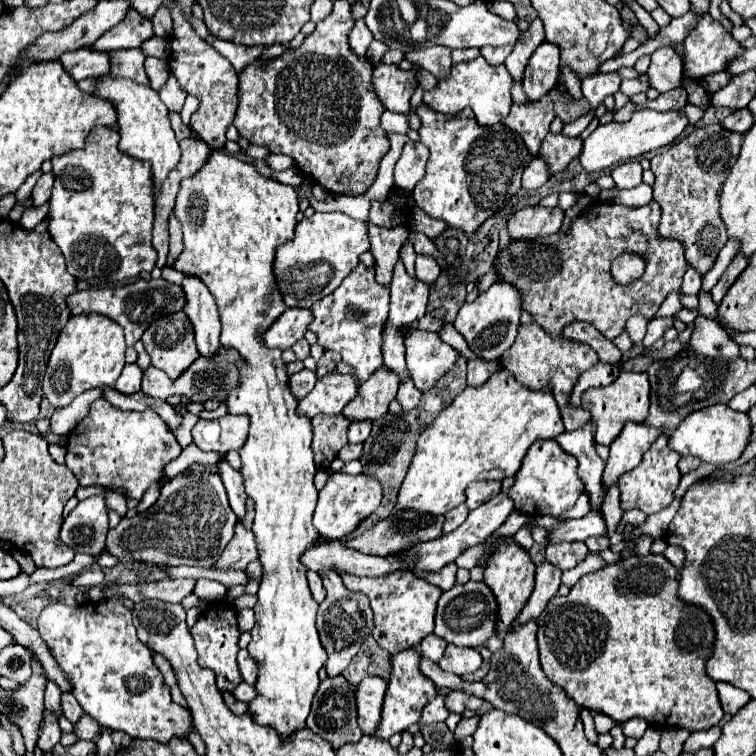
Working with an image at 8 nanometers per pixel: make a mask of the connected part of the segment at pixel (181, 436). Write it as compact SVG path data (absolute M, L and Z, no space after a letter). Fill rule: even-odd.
M186 414L184 420L182 420L182 424L180 424L180 428L174 432L174 434L176 434L176 440L178 440L178 444L180 444L182 448L186 448L186 446L192 442L192 428L194 428L194 424L196 424L198 420L200 420L200 418L194 416L194 414Z

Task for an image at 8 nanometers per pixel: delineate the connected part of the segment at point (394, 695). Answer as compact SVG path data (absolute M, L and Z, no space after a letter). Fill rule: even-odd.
M408 648L404 652L390 656L390 680L388 680L388 692L384 698L382 708L382 722L376 732L380 738L390 738L392 734L408 730L412 724L418 722L418 716L426 704L430 704L436 698L438 690L430 678L426 678L420 672L420 652L416 648Z

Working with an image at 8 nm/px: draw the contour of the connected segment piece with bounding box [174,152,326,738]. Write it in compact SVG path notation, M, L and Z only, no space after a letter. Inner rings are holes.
M210 152L210 158L208 162L202 166L202 170L198 170L194 176L186 178L180 182L180 190L178 190L178 196L176 196L176 204L174 204L174 216L180 220L182 224L182 232L184 232L184 250L180 254L180 258L176 260L174 268L176 270L182 270L184 274L196 274L196 276L202 276L202 280L206 282L210 294L216 298L216 304L218 304L218 312L220 312L220 320L222 320L222 334L220 334L220 344L226 346L226 348L236 348L244 358L246 358L246 366L242 366L242 384L238 386L238 390L230 392L228 400L226 400L226 406L228 406L228 412L230 414L250 414L250 434L248 434L248 440L246 444L242 446L240 450L240 456L242 456L242 476L244 476L244 484L246 484L246 494L256 502L256 516L254 516L254 524L252 524L252 534L256 538L256 546L258 546L258 560L262 562L262 568L264 568L264 574L262 574L262 582L260 582L260 590L258 590L258 602L254 606L254 614L256 614L256 624L252 628L252 642L248 644L248 652L252 658L256 658L260 662L260 674L258 674L258 682L256 682L256 688L258 688L258 696L250 702L250 712L254 714L254 720L258 724L268 724L268 726L274 726L280 736L290 736L290 732L298 730L304 726L306 718L308 718L308 712L310 712L310 702L314 698L314 692L318 690L318 670L326 664L326 650L322 648L320 644L320 638L318 638L318 632L316 632L316 610L318 610L318 602L312 598L310 594L310 588L308 588L308 578L306 578L306 566L300 562L302 554L306 550L310 550L312 546L316 546L320 542L320 534L318 530L312 526L312 514L314 514L314 506L316 506L316 498L318 498L318 490L314 486L314 474L316 474L316 464L314 464L314 458L312 458L312 450L310 450L310 444L312 444L312 428L310 428L310 422L302 416L296 414L296 406L298 406L298 400L290 394L288 390L288 374L286 374L286 368L284 368L284 360L280 358L282 350L272 350L272 348L266 348L260 340L260 334L266 332L266 328L286 310L286 306L282 304L282 298L280 298L280 292L278 292L278 286L274 284L274 274L272 274L272 262L274 262L274 254L276 254L276 248L280 244L284 244L284 240L290 240L294 236L294 226L296 226L296 214L298 214L298 194L296 194L296 188L294 186L286 186L278 180L272 180L272 178L266 178L262 176L252 164L246 164L246 162L240 162L238 158L226 154L226 152Z

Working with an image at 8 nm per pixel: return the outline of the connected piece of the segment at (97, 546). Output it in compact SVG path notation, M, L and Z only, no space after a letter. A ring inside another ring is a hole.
M92 496L82 502L68 514L62 524L60 540L74 552L98 556L104 548L108 534L108 510L102 496Z

